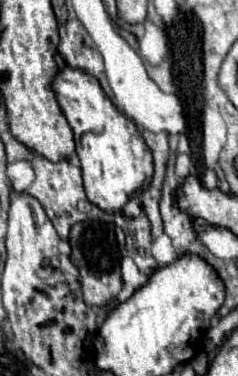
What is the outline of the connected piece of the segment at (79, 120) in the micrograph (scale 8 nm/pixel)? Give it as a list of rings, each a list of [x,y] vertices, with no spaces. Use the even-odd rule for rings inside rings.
[[[64,66],[54,80],[54,92],[66,120],[74,130],[88,200],[108,214],[122,212],[126,202],[146,188],[154,174],[150,148],[136,130],[136,124],[118,112],[94,76]]]

